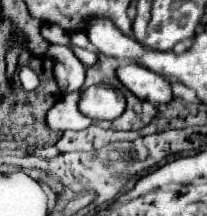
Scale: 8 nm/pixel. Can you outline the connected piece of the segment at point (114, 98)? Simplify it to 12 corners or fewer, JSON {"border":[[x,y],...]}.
{"border":[[113,86],[81,90],[79,112],[91,120],[113,120],[125,98]]}

